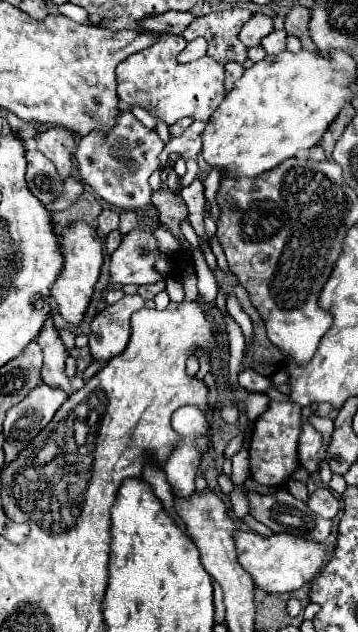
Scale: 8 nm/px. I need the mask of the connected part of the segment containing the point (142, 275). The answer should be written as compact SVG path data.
M137 226L123 236L121 246L111 256L109 284L153 284L163 276L155 270L155 260L161 256L157 240L151 232Z

